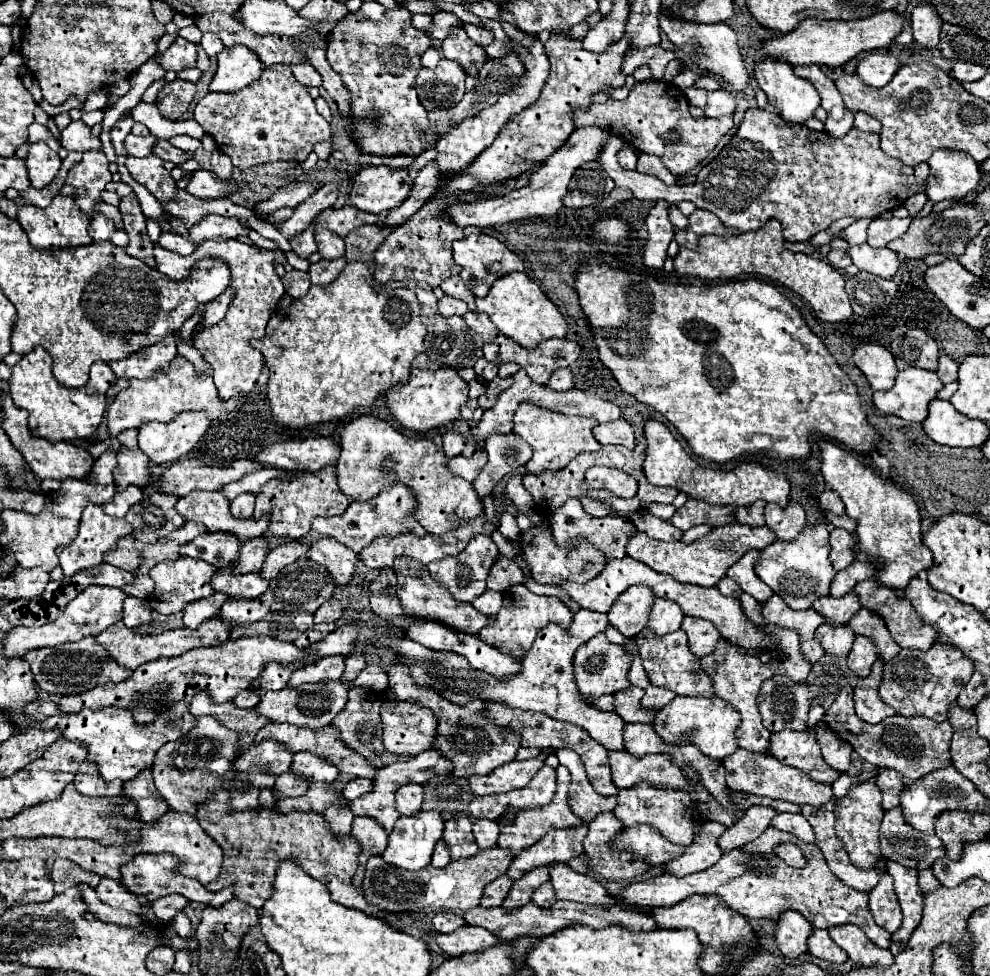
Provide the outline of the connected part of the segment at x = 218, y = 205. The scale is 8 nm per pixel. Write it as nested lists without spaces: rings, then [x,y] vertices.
[[[156,154],[146,156],[146,158],[128,156],[128,158],[126,158],[126,168],[128,168],[128,172],[132,174],[132,178],[134,178],[138,184],[146,186],[148,192],[152,192],[152,194],[156,196],[156,200],[162,204],[164,212],[166,212],[168,216],[172,216],[172,218],[182,220],[186,228],[192,228],[196,222],[200,222],[200,220],[202,220],[204,216],[208,216],[208,214],[242,216],[242,220],[248,220],[248,216],[252,216],[252,210],[248,210],[248,208],[244,208],[244,206],[238,206],[238,204],[234,204],[234,202],[228,200],[228,198],[222,198],[222,200],[200,200],[200,198],[194,198],[192,194],[188,194],[186,190],[182,192],[182,190],[176,186],[176,182],[174,182],[174,178],[170,176],[170,172],[164,168],[164,160],[160,160]]]

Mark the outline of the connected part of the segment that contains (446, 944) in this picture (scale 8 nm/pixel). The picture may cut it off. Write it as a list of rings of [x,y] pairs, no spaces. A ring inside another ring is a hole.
[[[466,924],[464,928],[458,928],[456,932],[452,932],[450,936],[436,934],[436,942],[448,956],[464,956],[470,952],[484,952],[496,946],[500,938],[490,934],[486,928]]]

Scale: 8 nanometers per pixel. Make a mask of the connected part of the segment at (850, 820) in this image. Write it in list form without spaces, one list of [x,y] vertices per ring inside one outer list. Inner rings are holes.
[[[858,782],[850,788],[850,792],[836,804],[836,834],[846,846],[850,862],[860,870],[876,868],[880,852],[880,822],[884,816],[882,810],[882,792],[874,782]]]

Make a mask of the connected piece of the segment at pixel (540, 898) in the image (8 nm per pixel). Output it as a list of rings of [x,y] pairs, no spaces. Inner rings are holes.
[[[550,882],[542,884],[534,896],[532,896],[532,902],[540,904],[542,908],[552,908],[552,904],[556,904],[556,894],[554,894],[554,886]]]

